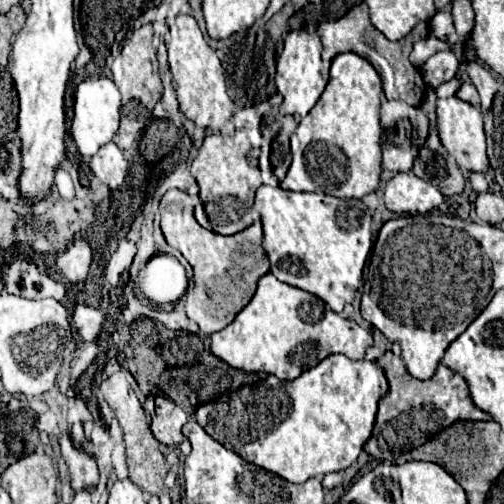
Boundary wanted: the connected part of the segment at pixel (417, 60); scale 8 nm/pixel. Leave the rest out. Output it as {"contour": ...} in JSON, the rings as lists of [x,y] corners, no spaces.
{"contour":[[[429,34],[427,38],[423,38],[423,40],[419,40],[417,44],[413,44],[413,50],[411,50],[411,54],[409,54],[409,62],[411,62],[415,68],[421,68],[421,66],[427,62],[429,56],[433,56],[435,52],[439,52],[440,50],[451,50],[454,52],[451,44],[437,40],[435,36]]]}

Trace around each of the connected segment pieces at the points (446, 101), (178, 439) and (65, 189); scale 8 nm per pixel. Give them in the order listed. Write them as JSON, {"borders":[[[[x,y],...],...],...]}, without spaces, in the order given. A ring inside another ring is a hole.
{"borders":[[[[457,96],[437,98],[437,132],[441,144],[457,160],[457,166],[467,172],[487,172],[489,160],[485,150],[485,132],[483,132],[483,114],[477,106],[459,100]]],[[[155,398],[155,414],[151,418],[150,429],[153,436],[167,446],[177,446],[183,442],[181,428],[189,416],[169,398]]],[[[63,168],[55,170],[55,186],[57,186],[59,194],[63,194],[65,198],[71,198],[71,194],[75,194],[73,184],[71,184],[71,176]]]]}

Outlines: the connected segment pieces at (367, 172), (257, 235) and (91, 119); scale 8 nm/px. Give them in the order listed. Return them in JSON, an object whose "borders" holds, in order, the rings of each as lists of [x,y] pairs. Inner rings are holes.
{"borders":[[[[353,52],[339,54],[331,62],[331,78],[319,104],[301,119],[291,136],[293,162],[281,188],[295,192],[325,192],[337,198],[363,198],[375,192],[382,168],[381,94],[381,78],[365,58]]],[[[169,190],[161,198],[161,230],[167,244],[177,248],[185,260],[193,266],[195,288],[187,296],[187,316],[199,324],[199,332],[211,336],[213,332],[229,326],[235,316],[251,302],[261,276],[269,272],[269,258],[263,250],[263,228],[261,222],[253,222],[251,228],[235,236],[219,236],[205,230],[194,218],[194,205],[200,202],[198,195],[191,196],[181,190]],[[233,254],[233,270],[231,270]]],[[[87,78],[75,90],[75,118],[71,124],[71,136],[77,150],[85,160],[89,160],[101,146],[109,144],[119,130],[119,110],[121,94],[117,86],[107,78]]]]}

